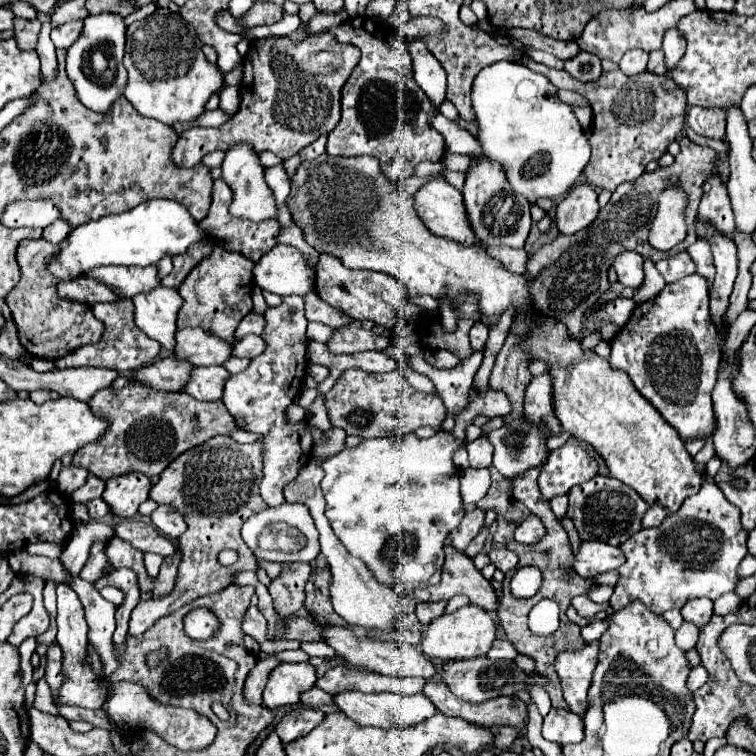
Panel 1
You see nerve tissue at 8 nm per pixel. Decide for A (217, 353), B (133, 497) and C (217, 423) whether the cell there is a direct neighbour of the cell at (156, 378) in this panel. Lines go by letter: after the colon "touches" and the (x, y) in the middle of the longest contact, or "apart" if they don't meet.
A: touches (183, 359)
B: apart
C: touches (156, 388)

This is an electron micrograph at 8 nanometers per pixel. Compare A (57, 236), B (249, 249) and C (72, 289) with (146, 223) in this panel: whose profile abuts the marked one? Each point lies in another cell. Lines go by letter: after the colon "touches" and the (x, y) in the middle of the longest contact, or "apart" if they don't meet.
A: touches (66, 236)
B: touches (202, 229)
C: touches (71, 280)

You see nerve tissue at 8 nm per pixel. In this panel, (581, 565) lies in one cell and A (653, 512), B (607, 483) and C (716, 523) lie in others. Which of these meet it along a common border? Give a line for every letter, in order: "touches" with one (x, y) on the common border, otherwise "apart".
A: apart
B: touches (599, 540)
C: touches (623, 556)

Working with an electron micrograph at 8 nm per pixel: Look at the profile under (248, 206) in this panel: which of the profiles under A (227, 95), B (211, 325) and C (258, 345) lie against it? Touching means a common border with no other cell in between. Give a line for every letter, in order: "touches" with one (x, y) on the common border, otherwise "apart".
A: apart
B: apart
C: apart

